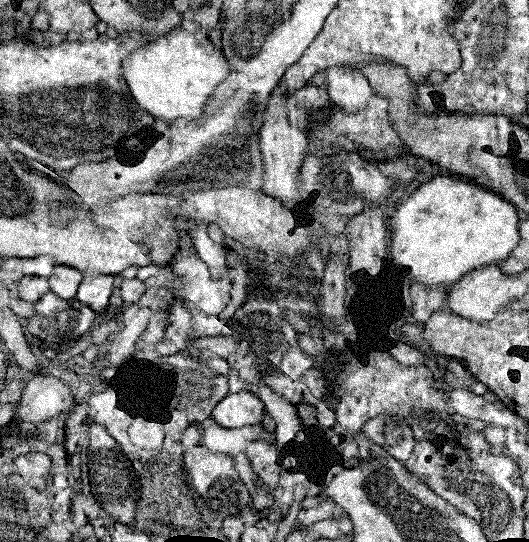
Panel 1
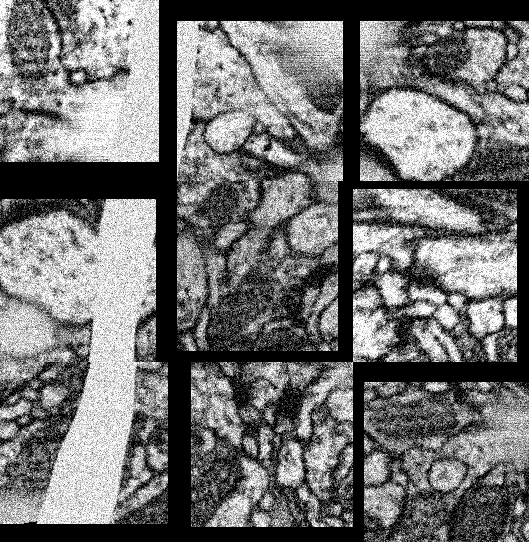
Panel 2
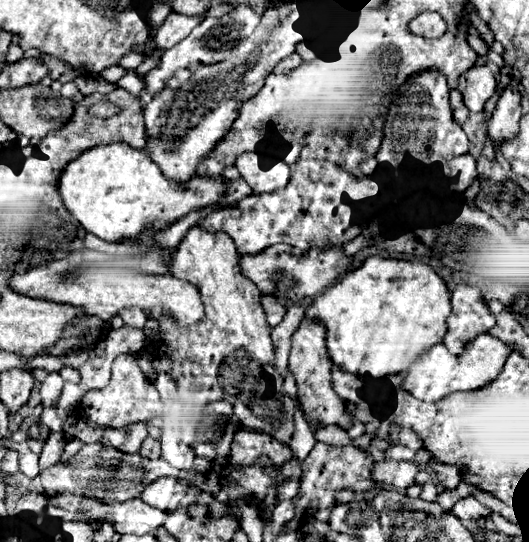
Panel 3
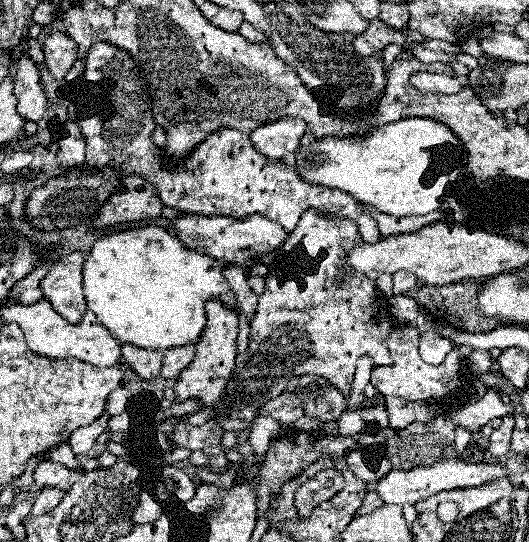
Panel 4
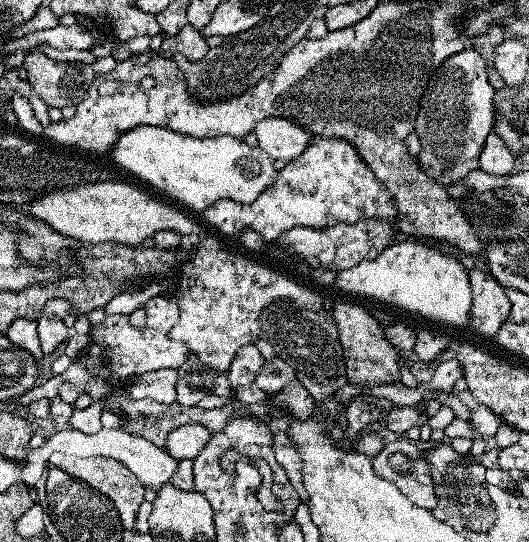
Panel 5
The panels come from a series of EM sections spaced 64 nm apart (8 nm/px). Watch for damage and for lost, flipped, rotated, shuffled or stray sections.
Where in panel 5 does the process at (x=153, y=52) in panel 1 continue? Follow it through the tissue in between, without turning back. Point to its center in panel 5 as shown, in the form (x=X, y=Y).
(x=159, y=176)

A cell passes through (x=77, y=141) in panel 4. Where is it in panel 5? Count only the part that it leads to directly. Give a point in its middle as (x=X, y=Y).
(x=496, y=158)

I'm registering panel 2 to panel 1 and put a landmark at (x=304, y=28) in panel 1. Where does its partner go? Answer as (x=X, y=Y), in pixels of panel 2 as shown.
(x=270, y=76)

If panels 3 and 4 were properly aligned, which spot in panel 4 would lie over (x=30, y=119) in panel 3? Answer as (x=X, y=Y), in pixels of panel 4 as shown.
(x=506, y=92)

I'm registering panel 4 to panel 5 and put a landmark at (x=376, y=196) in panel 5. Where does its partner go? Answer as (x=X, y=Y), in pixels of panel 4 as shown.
(x=184, y=188)

